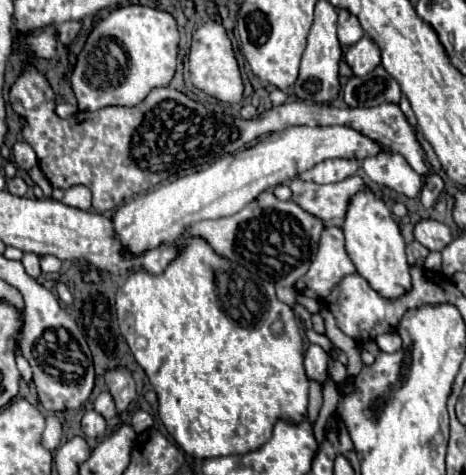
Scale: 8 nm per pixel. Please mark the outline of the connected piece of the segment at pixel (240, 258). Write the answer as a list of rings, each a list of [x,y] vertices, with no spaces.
[[[271,190],[261,192],[249,206],[239,210],[237,214],[229,218],[217,218],[217,220],[205,220],[197,222],[193,226],[187,226],[183,236],[195,236],[195,238],[205,238],[217,254],[223,258],[229,258],[231,262],[237,262],[239,266],[245,266],[251,274],[257,274],[261,280],[267,280],[275,286],[277,298],[285,304],[289,304],[295,314],[305,320],[307,336],[309,342],[319,344],[327,354],[331,352],[331,342],[325,336],[319,336],[311,328],[311,314],[295,300],[295,284],[285,284],[295,278],[295,282],[309,270],[315,254],[317,254],[317,244],[323,232],[323,220],[313,218],[313,214],[301,210],[293,200],[279,200]]]

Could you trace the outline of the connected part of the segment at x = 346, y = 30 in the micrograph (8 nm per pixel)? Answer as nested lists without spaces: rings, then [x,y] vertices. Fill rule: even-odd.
[[[339,10],[339,24],[337,24],[337,38],[343,48],[359,42],[363,38],[363,28],[355,16],[351,16],[347,10]]]

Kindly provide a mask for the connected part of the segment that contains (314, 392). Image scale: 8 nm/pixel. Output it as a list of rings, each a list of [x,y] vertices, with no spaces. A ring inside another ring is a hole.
[[[313,380],[313,382],[311,382],[311,388],[309,388],[309,408],[307,408],[309,422],[315,422],[315,420],[317,420],[321,402],[323,402],[323,398],[321,398],[321,384]]]

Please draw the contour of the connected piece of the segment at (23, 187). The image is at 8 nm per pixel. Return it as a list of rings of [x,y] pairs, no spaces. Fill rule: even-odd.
[[[21,176],[7,178],[7,190],[9,190],[13,196],[25,196],[25,192],[27,192],[27,184],[23,182]]]

